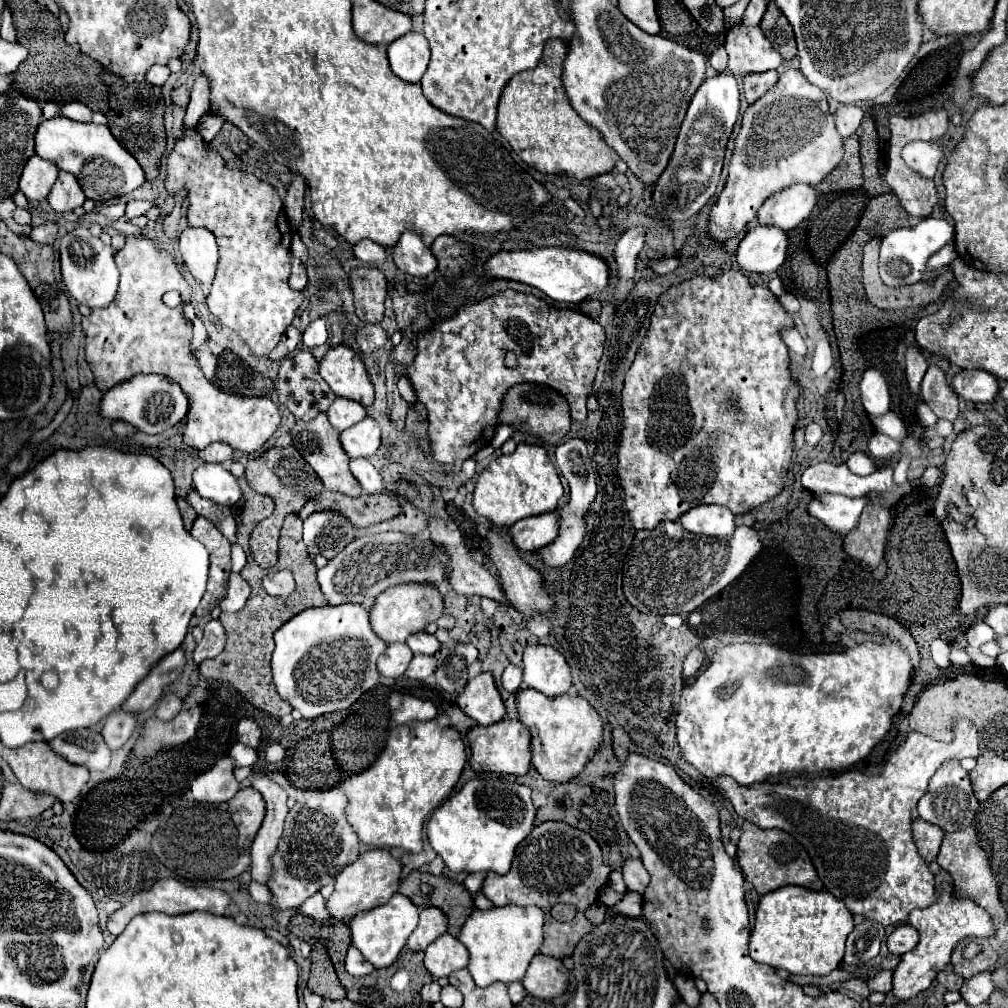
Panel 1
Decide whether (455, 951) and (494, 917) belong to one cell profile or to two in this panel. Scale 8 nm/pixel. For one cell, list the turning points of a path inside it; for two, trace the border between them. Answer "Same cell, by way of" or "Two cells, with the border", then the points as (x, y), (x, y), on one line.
Two cells, with the border (458, 937), (458, 939), (467, 947), (467, 950), (469, 951), (467, 967)

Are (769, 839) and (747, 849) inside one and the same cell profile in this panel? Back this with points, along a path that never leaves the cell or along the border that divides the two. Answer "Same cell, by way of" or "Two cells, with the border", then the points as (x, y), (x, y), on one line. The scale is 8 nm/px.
Same cell, by way of (757, 838)

